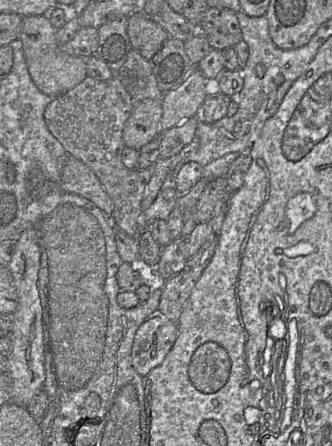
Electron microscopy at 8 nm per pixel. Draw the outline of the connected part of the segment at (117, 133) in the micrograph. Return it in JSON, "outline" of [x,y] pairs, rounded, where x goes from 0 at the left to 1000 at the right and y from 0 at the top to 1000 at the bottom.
{"outline":[[[352,168],[319,182],[262,170],[241,188],[166,217],[133,249],[133,267],[151,298],[184,321],[202,345],[247,361],[298,401],[337,448],[337,500],[349,513],[395,531],[443,509],[428,500],[425,453],[458,374],[431,381],[386,379],[367,363],[370,289],[404,229],[373,182]]]}

